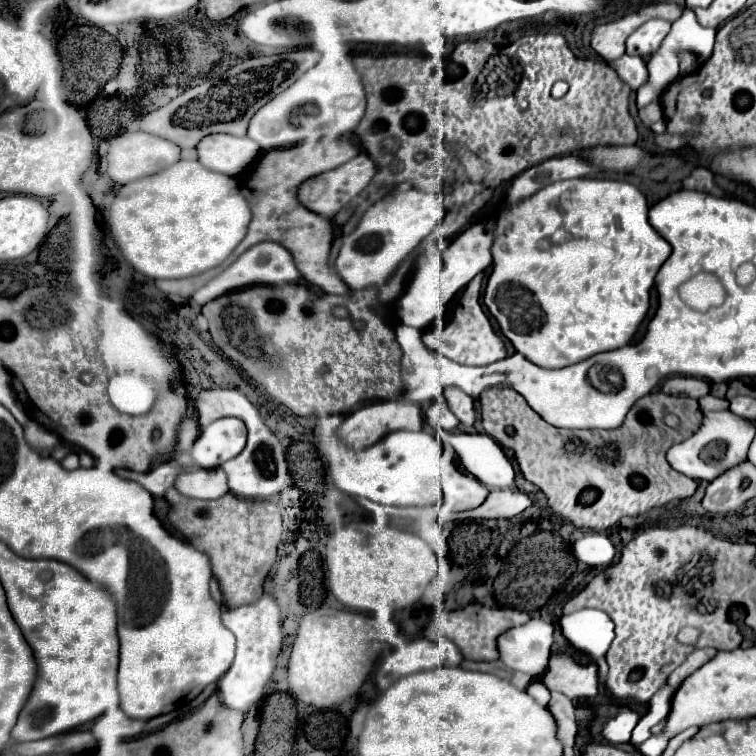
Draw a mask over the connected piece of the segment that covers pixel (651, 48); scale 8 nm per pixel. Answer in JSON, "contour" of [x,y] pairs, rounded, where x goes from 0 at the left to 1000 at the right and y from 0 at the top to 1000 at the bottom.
{"contour":[[[872,24],[856,26],[848,37],[843,37],[832,48],[829,71],[858,77],[864,69],[869,69],[869,63],[874,61],[874,56],[885,45],[885,40],[888,40],[888,29],[885,26],[872,26]]]}

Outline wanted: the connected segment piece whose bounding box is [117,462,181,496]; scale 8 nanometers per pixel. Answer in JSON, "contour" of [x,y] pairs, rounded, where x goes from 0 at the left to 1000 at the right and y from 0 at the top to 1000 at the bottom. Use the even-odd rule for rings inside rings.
{"contour":[[[216,611],[192,627],[181,627],[173,622],[155,622],[155,627],[160,627],[163,632],[187,638],[187,643],[192,648],[197,648],[202,656],[216,656],[218,648],[231,640],[231,632],[239,627],[239,616],[234,611],[229,616],[226,616],[226,611]]]}

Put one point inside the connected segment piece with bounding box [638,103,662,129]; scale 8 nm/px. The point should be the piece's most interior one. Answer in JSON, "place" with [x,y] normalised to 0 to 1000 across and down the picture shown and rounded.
{"place":[857,151]}

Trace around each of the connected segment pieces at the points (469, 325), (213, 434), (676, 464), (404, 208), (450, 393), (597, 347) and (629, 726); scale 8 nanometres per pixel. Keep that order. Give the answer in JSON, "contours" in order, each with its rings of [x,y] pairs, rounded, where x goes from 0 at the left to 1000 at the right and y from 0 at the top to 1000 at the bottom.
{"contours":[[[[631,362],[618,376],[618,381],[612,384],[612,389],[607,394],[607,402],[602,407],[602,421],[589,434],[560,442],[560,450],[567,460],[573,460],[583,471],[589,471],[589,474],[594,474],[604,481],[612,481],[612,484],[644,484],[644,481],[652,481],[652,479],[671,471],[668,452],[663,447],[657,447],[657,442],[652,439],[652,434],[647,429],[647,421],[642,418],[639,407],[634,402],[636,370],[639,370],[639,362]]],[[[290,553],[276,561],[253,593],[253,606],[266,619],[287,619],[324,593],[327,563],[313,553]]],[[[964,542],[940,545],[933,550],[927,566],[909,582],[893,587],[882,598],[882,611],[890,622],[919,632],[919,635],[943,635],[951,630],[951,624],[959,624],[962,619],[978,614],[980,608],[988,608],[991,587],[999,575],[999,563],[985,558],[978,550],[967,550]]],[[[557,251],[530,254],[530,259],[507,259],[485,275],[472,302],[454,315],[443,354],[464,384],[507,378],[522,360],[528,347],[589,288],[586,265]]],[[[591,513],[589,519],[589,529],[597,540],[597,545],[607,553],[610,561],[623,563],[628,558],[628,540],[626,540],[626,526],[618,524],[612,516],[607,513]]],[[[786,234],[761,235],[750,238],[750,241],[731,243],[731,246],[721,246],[716,254],[705,257],[700,265],[692,265],[689,270],[681,270],[676,278],[663,280],[657,302],[655,302],[655,323],[652,323],[649,333],[652,333],[652,357],[649,357],[649,365],[644,373],[639,399],[647,407],[647,413],[655,418],[655,423],[660,426],[665,444],[679,455],[679,460],[687,468],[692,468],[705,481],[710,481],[716,487],[745,487],[745,484],[755,484],[761,479],[776,476],[787,468],[816,463],[835,452],[845,429],[856,418],[861,378],[866,373],[866,365],[869,365],[874,349],[885,341],[888,325],[856,294],[856,265],[835,241],[824,237]]],[[[821,937],[813,950],[808,950],[806,955],[798,958],[795,976],[811,987],[829,984],[835,979],[835,968],[843,960],[843,955],[845,955],[843,942],[837,942],[832,937]]]]}

